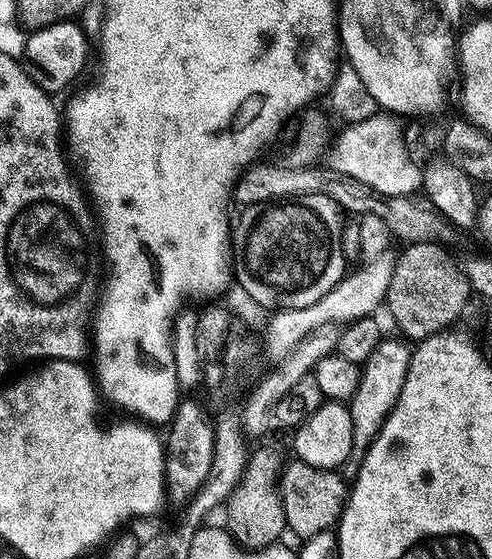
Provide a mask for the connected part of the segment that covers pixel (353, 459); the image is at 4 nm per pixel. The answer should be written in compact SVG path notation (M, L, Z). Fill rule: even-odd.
M387 339L371 351L365 366L362 368L363 376L358 376L354 391L349 395L349 406L353 417L353 449L349 453L345 464L348 476L359 474L359 466L363 463L371 442L379 436L379 430L385 425L389 413L395 408L403 382L407 376L407 365L410 359L409 347L406 342L398 343L395 339Z

